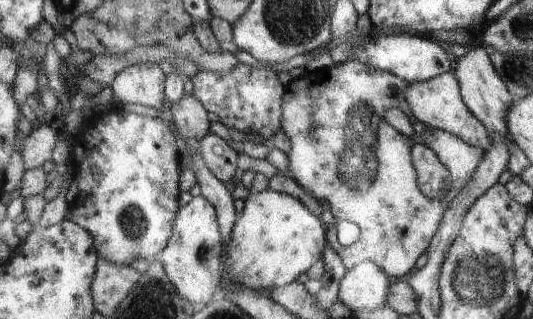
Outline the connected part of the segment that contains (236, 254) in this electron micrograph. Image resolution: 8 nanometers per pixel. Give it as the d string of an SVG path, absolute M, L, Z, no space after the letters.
M272 189L250 193L245 200L242 213L232 226L230 238L226 240L226 250L222 250L221 253L221 285L216 297L223 296L232 301L232 292L242 288L268 292L272 288L289 285L318 262L322 250L326 248L327 236L328 232L324 232L324 226L317 215L301 199L294 198L294 195L279 193Z

